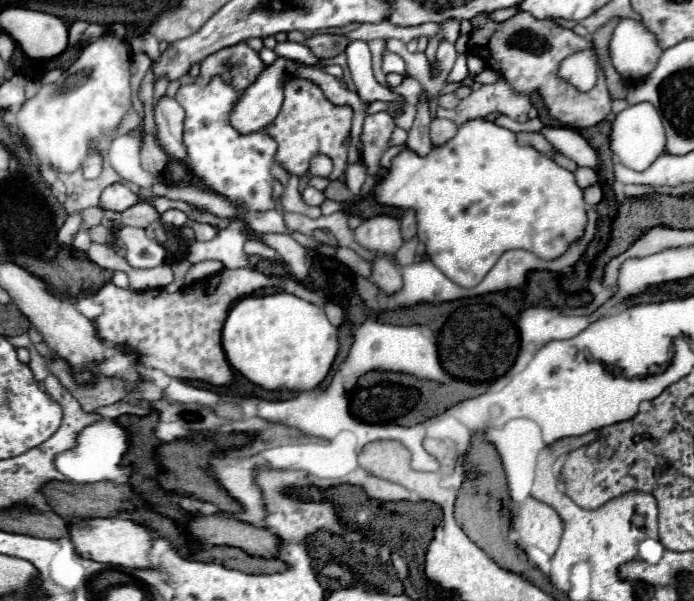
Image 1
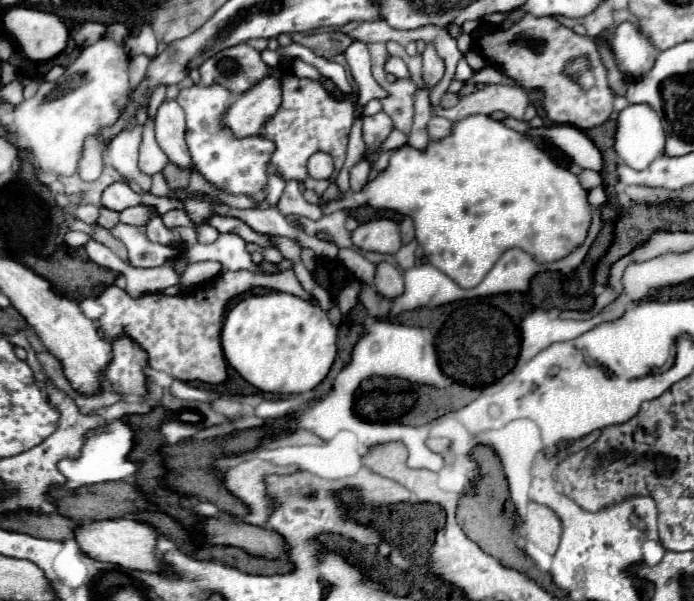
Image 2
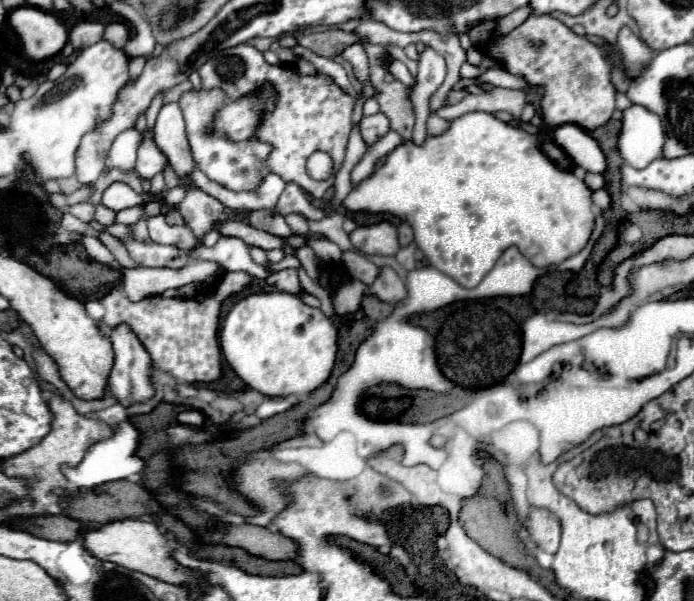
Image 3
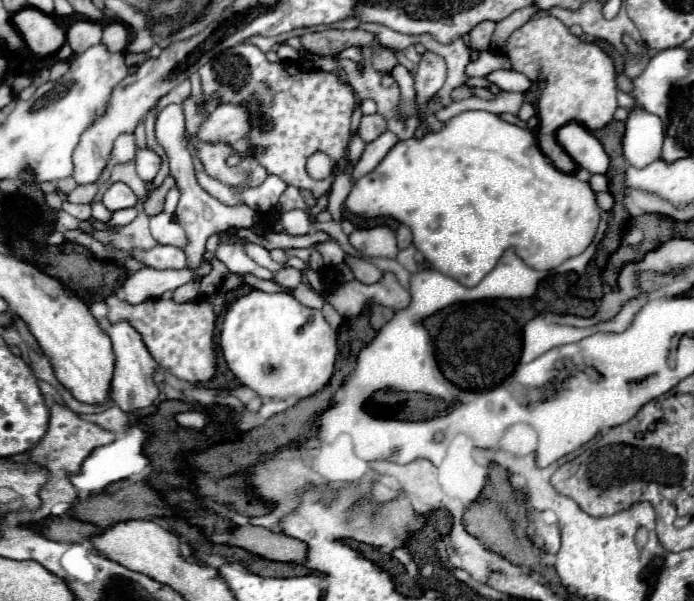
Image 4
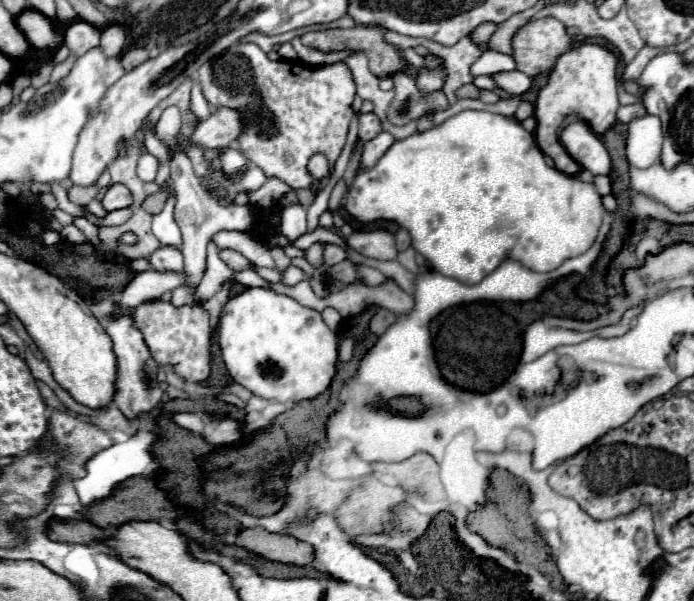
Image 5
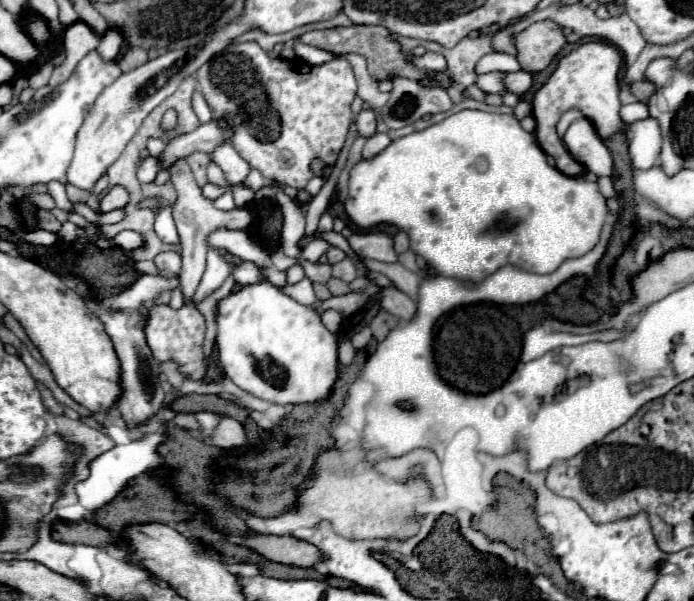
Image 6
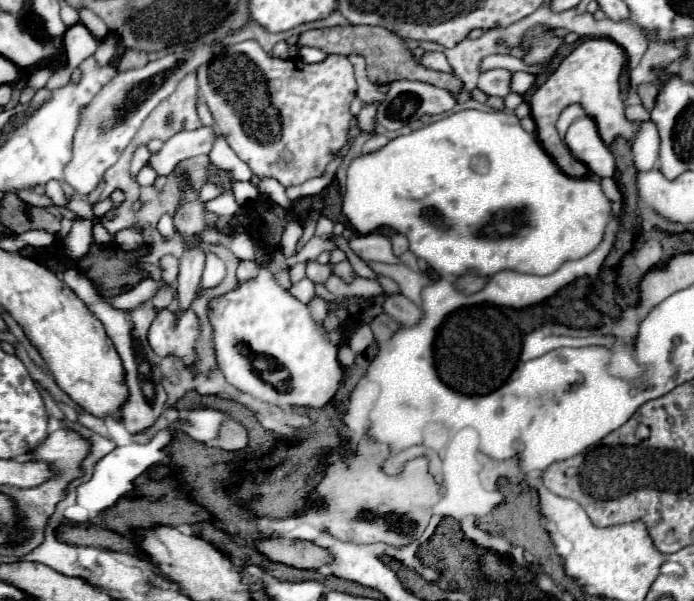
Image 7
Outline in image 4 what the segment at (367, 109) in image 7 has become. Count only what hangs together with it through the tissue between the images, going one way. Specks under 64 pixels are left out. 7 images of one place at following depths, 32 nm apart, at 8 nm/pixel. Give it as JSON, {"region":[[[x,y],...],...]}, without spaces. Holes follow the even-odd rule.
{"region":[[[370,114],[370,116],[362,116],[360,128],[358,128],[358,136],[364,142],[372,142],[374,138],[378,138],[382,132],[386,130],[386,120],[380,114]]]}

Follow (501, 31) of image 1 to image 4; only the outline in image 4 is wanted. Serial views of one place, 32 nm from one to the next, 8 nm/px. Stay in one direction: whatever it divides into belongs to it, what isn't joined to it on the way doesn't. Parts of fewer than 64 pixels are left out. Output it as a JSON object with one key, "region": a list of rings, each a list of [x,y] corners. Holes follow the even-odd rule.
{"region":[[[530,18],[522,28],[518,28],[508,40],[506,56],[516,72],[526,74],[530,80],[546,80],[542,96],[538,100],[538,146],[562,172],[576,172],[576,164],[556,142],[556,130],[566,122],[576,120],[588,130],[602,130],[614,120],[618,108],[616,102],[616,68],[614,60],[594,42],[582,42],[568,32],[568,28],[552,18]],[[542,26],[542,30],[540,30]]]}

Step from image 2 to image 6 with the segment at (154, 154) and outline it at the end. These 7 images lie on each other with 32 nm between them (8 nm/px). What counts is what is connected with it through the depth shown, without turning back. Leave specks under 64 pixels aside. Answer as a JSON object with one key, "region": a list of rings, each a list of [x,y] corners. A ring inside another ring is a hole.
{"region":[[[150,156],[150,158],[146,158],[142,164],[140,164],[140,168],[138,168],[138,180],[142,182],[142,184],[150,184],[150,182],[154,182],[154,178],[156,178],[156,162],[154,162],[154,158]]]}

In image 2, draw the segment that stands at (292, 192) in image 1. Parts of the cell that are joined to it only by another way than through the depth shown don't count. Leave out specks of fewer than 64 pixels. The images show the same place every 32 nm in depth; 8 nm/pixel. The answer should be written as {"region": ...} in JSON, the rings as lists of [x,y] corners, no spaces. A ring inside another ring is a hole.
{"region":[[[288,180],[288,182],[286,182],[286,188],[284,188],[284,192],[282,192],[276,208],[278,208],[284,216],[288,216],[288,214],[298,214],[298,216],[306,216],[306,218],[310,218],[310,220],[318,220],[318,218],[322,216],[320,206],[314,206],[314,204],[306,202],[300,184],[294,182],[294,180]]]}

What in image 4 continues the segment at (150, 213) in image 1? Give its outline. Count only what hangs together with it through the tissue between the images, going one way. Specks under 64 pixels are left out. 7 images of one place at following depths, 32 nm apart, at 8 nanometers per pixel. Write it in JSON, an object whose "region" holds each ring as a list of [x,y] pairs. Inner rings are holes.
{"region":[[[136,208],[116,210],[116,212],[112,212],[112,218],[106,222],[106,226],[122,226],[122,224],[128,224],[134,216],[136,216]]]}

